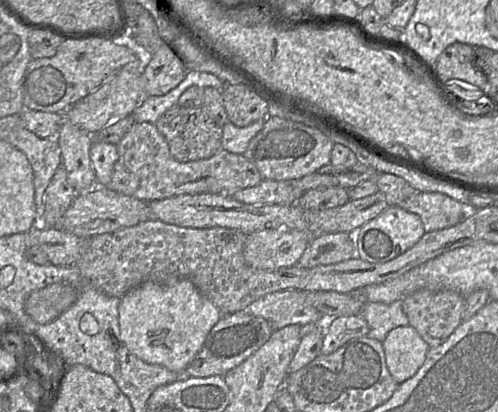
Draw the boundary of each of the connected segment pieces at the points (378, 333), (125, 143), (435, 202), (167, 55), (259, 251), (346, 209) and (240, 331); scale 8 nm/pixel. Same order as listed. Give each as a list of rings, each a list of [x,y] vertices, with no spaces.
[[[402,300],[392,303],[365,303],[361,315],[366,320],[369,332],[367,337],[380,341],[399,326],[408,326],[409,320],[402,307]]]
[[[135,123],[117,144],[118,159],[108,189],[150,202],[179,195],[227,194],[254,187],[263,179],[256,166],[244,155],[220,150],[210,158],[178,162],[169,150],[164,136],[155,124]]]
[[[417,192],[399,206],[417,214],[426,233],[454,226],[478,210],[439,192]]]
[[[166,43],[152,55],[143,71],[147,96],[163,96],[177,87],[186,77],[188,70]]]
[[[288,228],[256,231],[247,235],[243,258],[249,266],[265,271],[292,267],[311,239],[309,232]]]
[[[378,191],[373,195],[350,200],[343,206],[325,209],[303,209],[303,217],[309,230],[315,235],[351,232],[360,229],[390,206],[384,193]]]
[[[244,311],[222,316],[208,333],[201,350],[188,365],[185,374],[194,378],[224,376],[264,345],[273,332],[274,328],[267,320]]]

